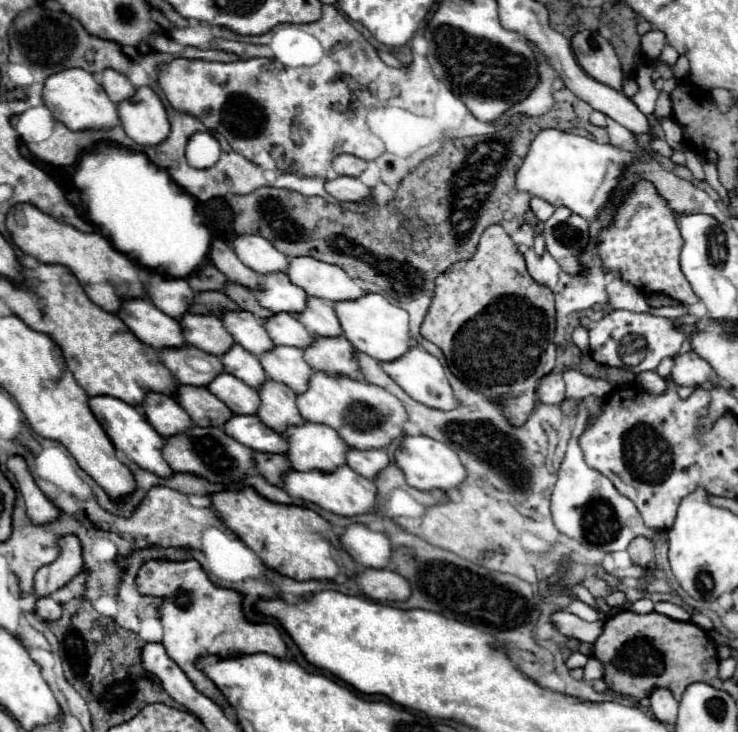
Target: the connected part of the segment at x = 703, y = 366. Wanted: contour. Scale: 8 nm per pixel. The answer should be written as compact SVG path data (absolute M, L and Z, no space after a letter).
M694 351L674 357L672 379L682 387L698 387L704 385L712 377L712 367L708 361L698 357Z

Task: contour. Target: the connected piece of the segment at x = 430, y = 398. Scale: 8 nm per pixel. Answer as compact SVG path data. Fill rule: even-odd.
M420 345L410 347L410 351L406 355L402 355L400 359L396 359L396 361L382 363L382 369L418 403L424 403L428 407L442 409L442 411L450 411L450 409L456 409L460 405L460 401L454 397L454 391L452 391L452 387L446 379L442 363L434 355L424 351Z

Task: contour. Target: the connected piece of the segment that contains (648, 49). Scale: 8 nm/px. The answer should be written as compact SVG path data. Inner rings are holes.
M650 31L642 37L642 53L646 53L648 59L656 59L666 45L666 35L662 31Z

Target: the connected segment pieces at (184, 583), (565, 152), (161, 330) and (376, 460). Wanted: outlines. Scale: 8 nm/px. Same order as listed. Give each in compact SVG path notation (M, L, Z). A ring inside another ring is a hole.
M150 561L142 567L138 573L136 585L140 593L156 595L164 599L162 605L162 627L164 627L164 639L162 645L166 653L174 659L174 663L186 673L186 677L194 683L194 687L210 697L214 703L218 703L222 709L230 707L222 691L196 667L196 661L204 655L216 655L222 659L250 655L250 653L268 653L272 657L284 659L286 657L286 645L274 625L268 623L248 623L242 615L242 595L232 589L222 589L210 583L208 575L202 571L202 567L196 561L184 561L184 563L172 563L172 561ZM178 589L188 589L192 593L192 603L188 609L180 609L174 603L174 597Z
M544 129L536 135L530 151L516 173L516 187L528 191L534 197L550 201L554 207L568 207L580 217L594 221L598 213L608 205L612 191L616 189L620 177L638 157L634 153L622 151L614 145L602 145L594 139L580 137L574 133L564 133L558 129Z
M130 299L124 301L118 317L130 325L130 331L146 345L162 351L162 349L176 349L184 347L182 327L176 319L162 313L152 301L148 299Z
M370 449L370 451L348 451L348 467L354 469L358 475L374 481L380 471L384 471L390 465L390 457L384 449Z

